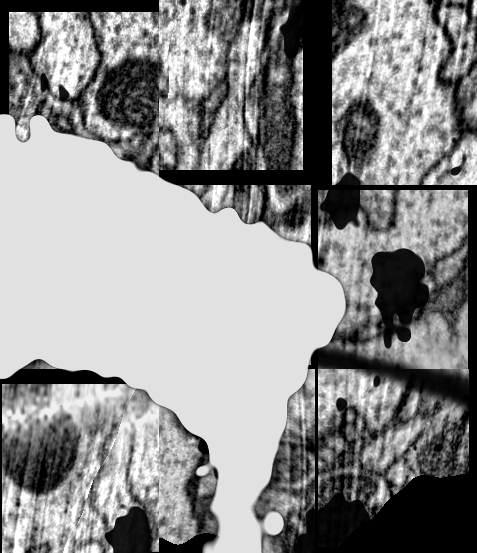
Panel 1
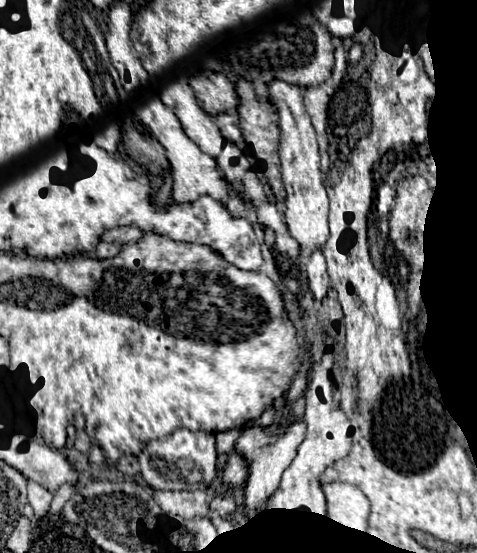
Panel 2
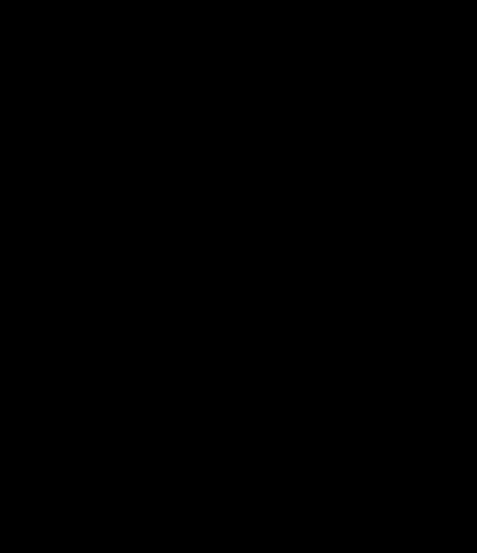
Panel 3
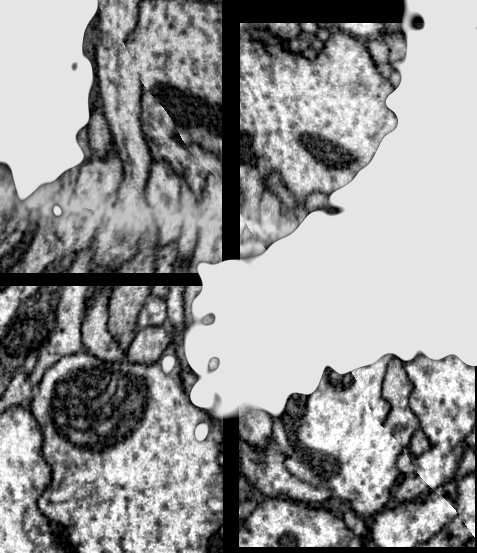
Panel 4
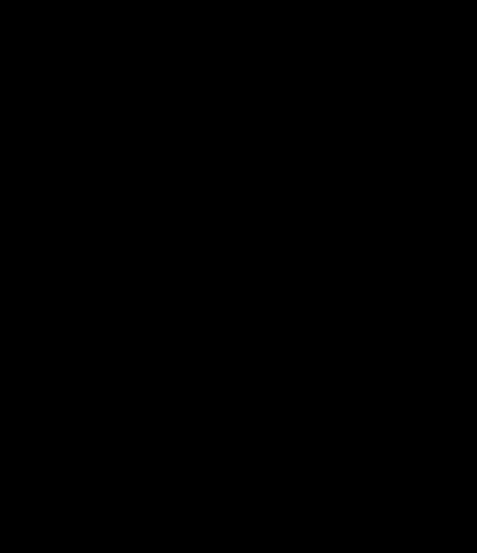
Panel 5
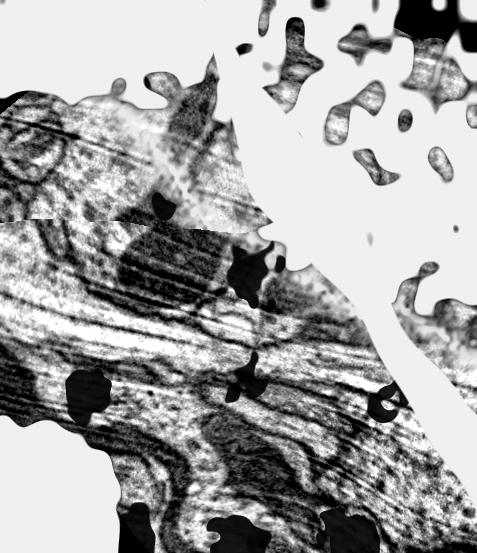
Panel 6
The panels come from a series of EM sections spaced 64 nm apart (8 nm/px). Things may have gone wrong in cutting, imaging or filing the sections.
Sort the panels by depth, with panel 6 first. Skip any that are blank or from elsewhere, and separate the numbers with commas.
6, 2, 1, 4

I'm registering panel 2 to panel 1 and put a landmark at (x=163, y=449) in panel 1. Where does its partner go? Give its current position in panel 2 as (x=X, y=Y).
(x=266, y=436)

